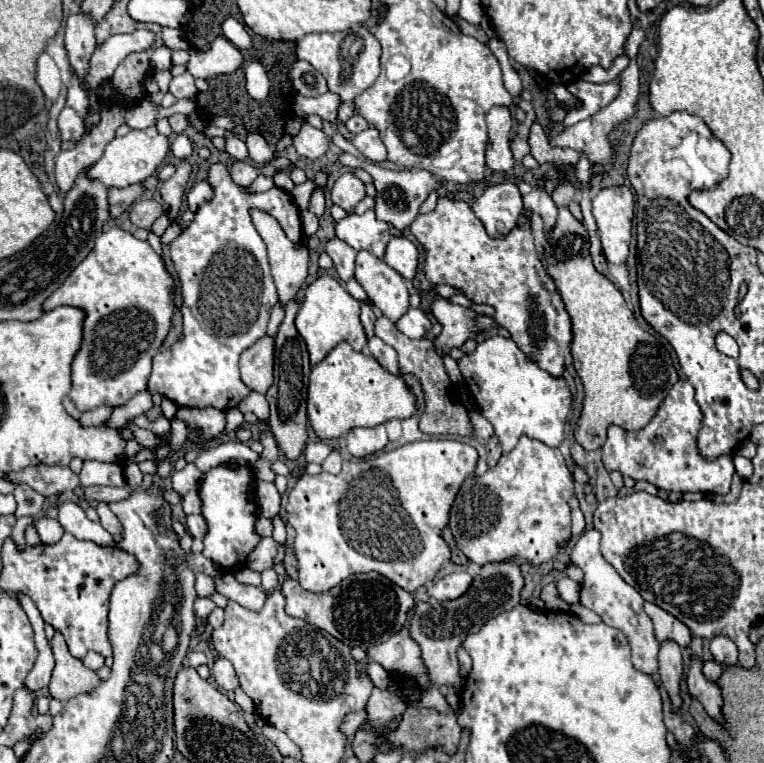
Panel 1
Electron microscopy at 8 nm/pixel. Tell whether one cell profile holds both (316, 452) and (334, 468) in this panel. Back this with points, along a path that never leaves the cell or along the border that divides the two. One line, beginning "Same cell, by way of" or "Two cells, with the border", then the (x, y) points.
Two cells, with the border (322, 465), (324, 463), (324, 460), (332, 453), (332, 450), (335, 447)

